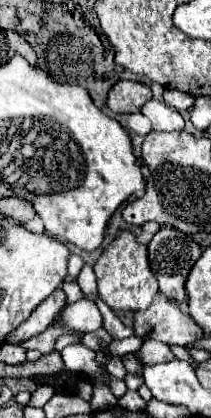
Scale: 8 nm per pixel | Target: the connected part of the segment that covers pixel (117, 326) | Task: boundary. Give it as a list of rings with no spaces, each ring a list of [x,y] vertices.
[[[97,299],[96,304],[104,318],[103,328],[113,337],[113,339],[125,339],[133,336],[132,328],[126,327],[120,318],[101,299]]]

